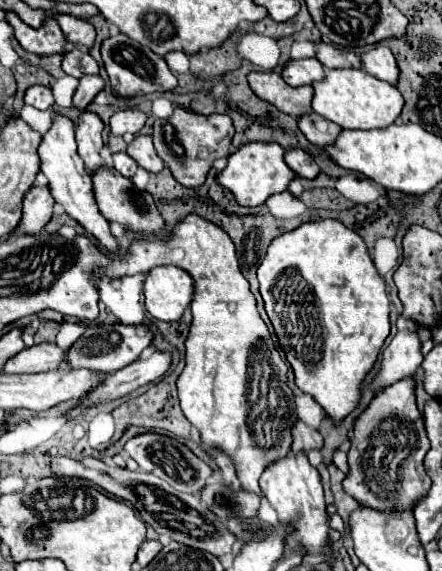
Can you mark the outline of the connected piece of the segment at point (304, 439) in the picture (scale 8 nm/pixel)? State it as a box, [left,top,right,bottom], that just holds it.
[291,421,323,453]

